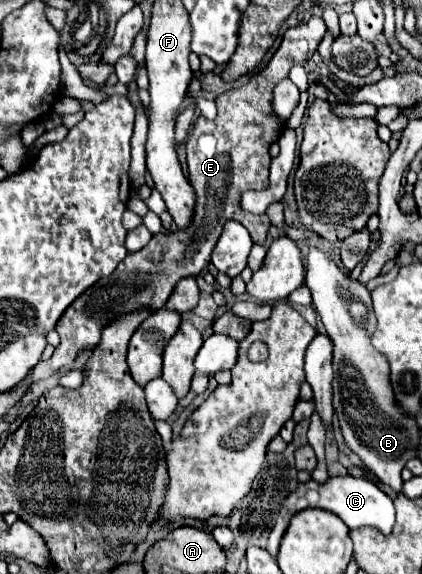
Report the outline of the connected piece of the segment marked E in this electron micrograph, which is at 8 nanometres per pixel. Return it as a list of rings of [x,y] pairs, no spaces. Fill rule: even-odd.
[[[315,16],[309,22],[289,28],[279,50],[263,72],[255,74],[249,84],[217,96],[215,104],[219,114],[215,120],[207,120],[203,116],[195,120],[195,126],[187,140],[189,182],[197,194],[197,206],[191,226],[187,230],[169,232],[167,236],[153,236],[143,250],[127,254],[125,262],[121,262],[109,278],[99,280],[95,286],[83,292],[59,318],[55,330],[59,332],[61,342],[47,362],[39,362],[37,368],[33,368],[31,382],[57,374],[59,368],[73,362],[81,350],[95,348],[101,338],[101,328],[117,316],[133,312],[137,308],[163,308],[181,278],[197,276],[209,264],[211,250],[221,236],[221,228],[227,220],[241,222],[249,230],[255,244],[265,242],[265,224],[267,230],[271,226],[269,216],[245,212],[241,208],[241,194],[247,190],[265,190],[269,186],[269,146],[271,142],[277,142],[283,128],[287,128],[287,124],[273,114],[273,88],[279,80],[289,76],[289,70],[295,64],[305,66],[309,62],[325,32],[325,22]]]

